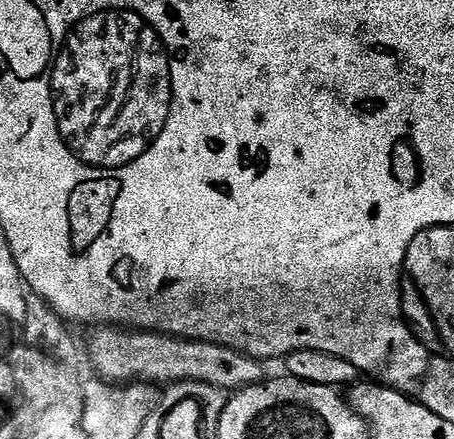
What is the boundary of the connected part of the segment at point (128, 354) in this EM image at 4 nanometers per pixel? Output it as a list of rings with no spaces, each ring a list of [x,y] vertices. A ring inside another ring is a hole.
[[[99,327],[94,330],[87,353],[102,380],[112,383],[174,383],[200,381],[224,391],[238,391],[264,380],[264,366],[254,357],[208,341],[189,341],[154,331],[132,331],[127,327]]]

